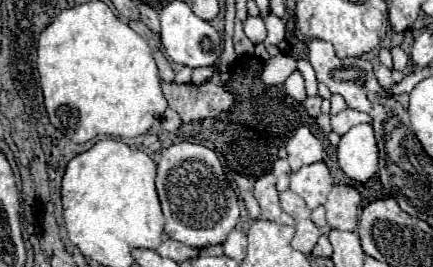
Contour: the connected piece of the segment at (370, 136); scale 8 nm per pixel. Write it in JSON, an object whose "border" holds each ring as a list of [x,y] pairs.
{"border":[[[360,123],[342,135],[338,165],[354,181],[368,181],[378,171],[378,145],[370,123]]]}

